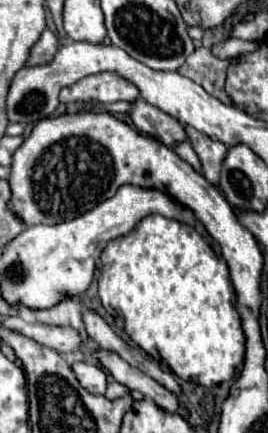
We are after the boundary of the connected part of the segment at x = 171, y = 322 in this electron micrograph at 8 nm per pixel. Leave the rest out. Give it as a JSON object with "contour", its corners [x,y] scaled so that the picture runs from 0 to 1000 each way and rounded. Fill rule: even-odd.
{"contour":[[[560,494],[470,545],[410,554],[373,600],[366,679],[381,707],[425,730],[433,748],[507,799],[575,831],[619,836],[664,873],[769,896],[873,873],[881,850],[910,831],[918,794],[896,730],[881,721],[881,674],[851,637],[843,600],[806,587],[716,522],[597,494]]]}

